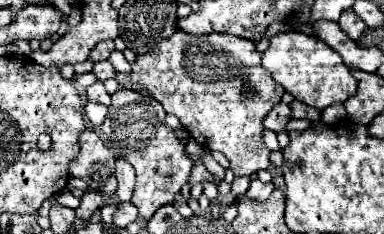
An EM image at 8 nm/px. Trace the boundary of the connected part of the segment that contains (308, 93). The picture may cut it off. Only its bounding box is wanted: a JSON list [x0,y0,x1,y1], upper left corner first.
[262,31,358,111]

